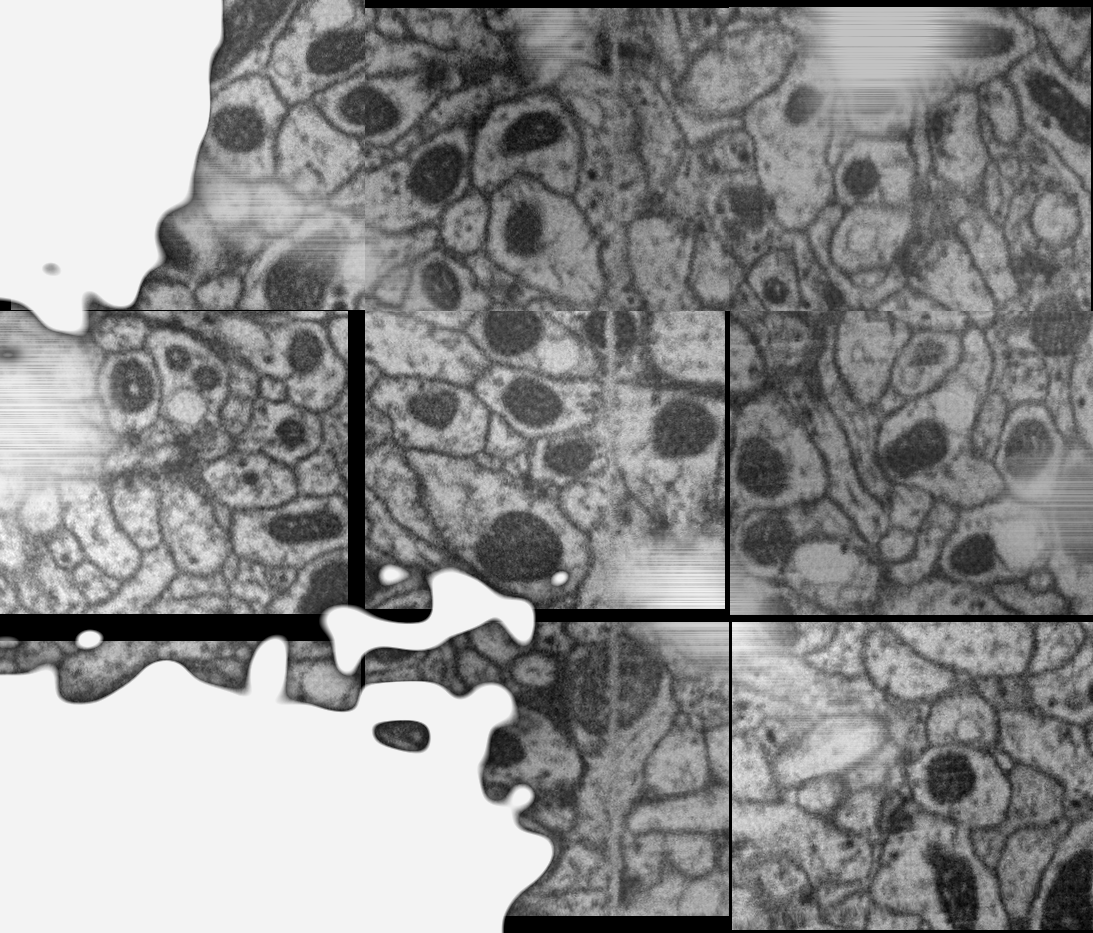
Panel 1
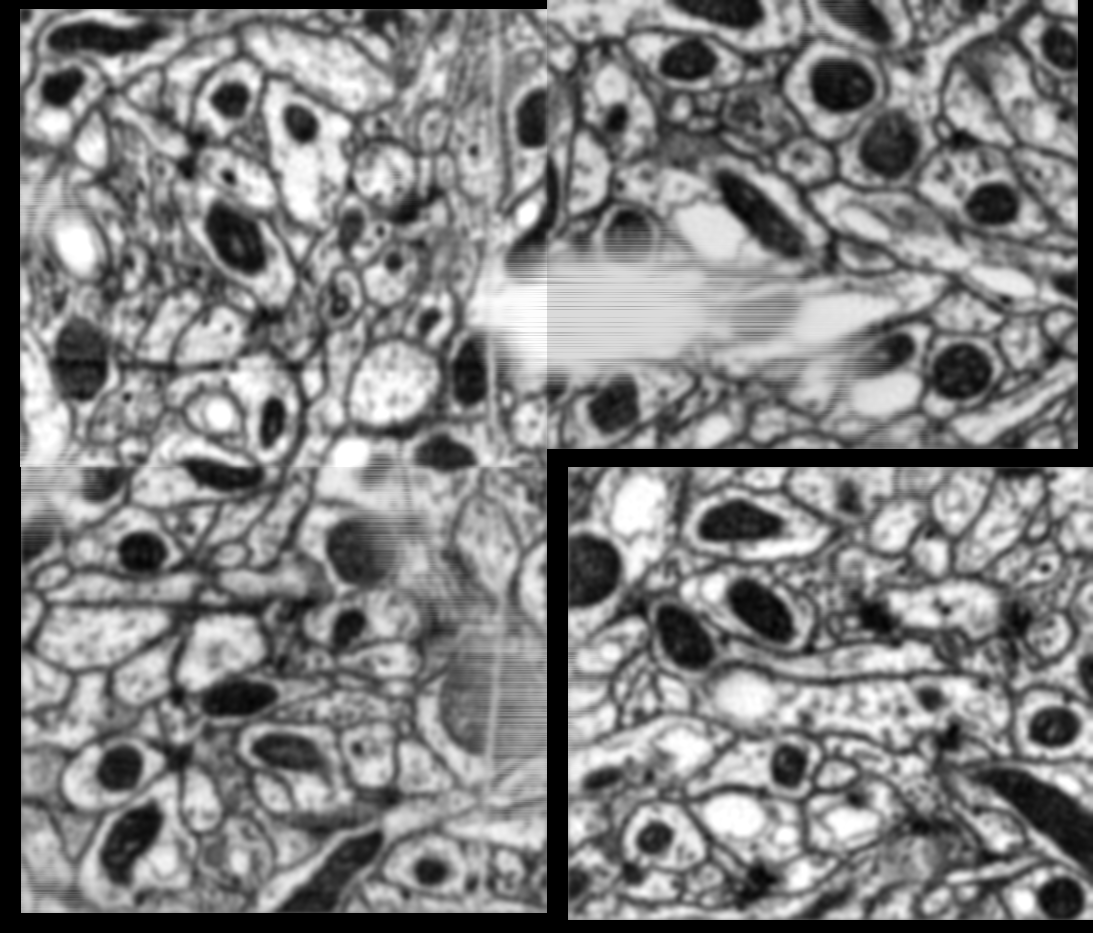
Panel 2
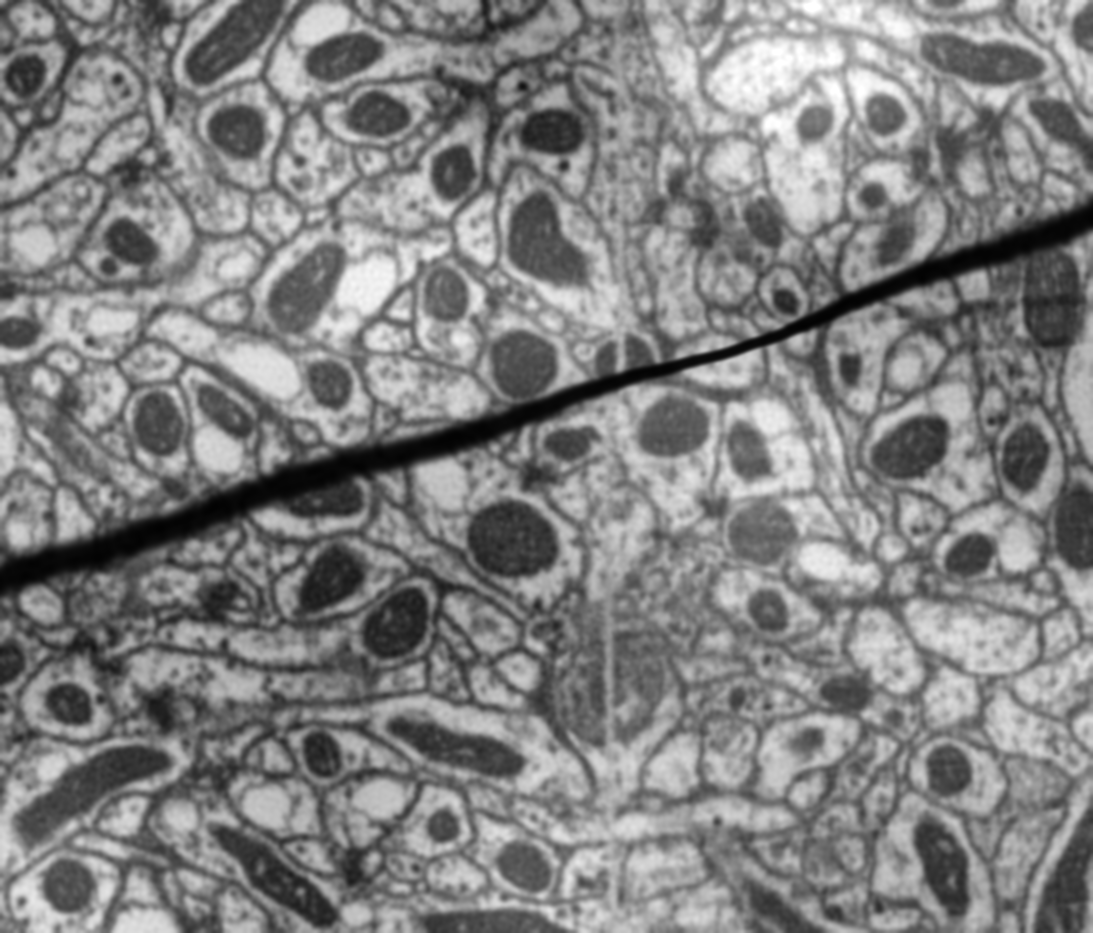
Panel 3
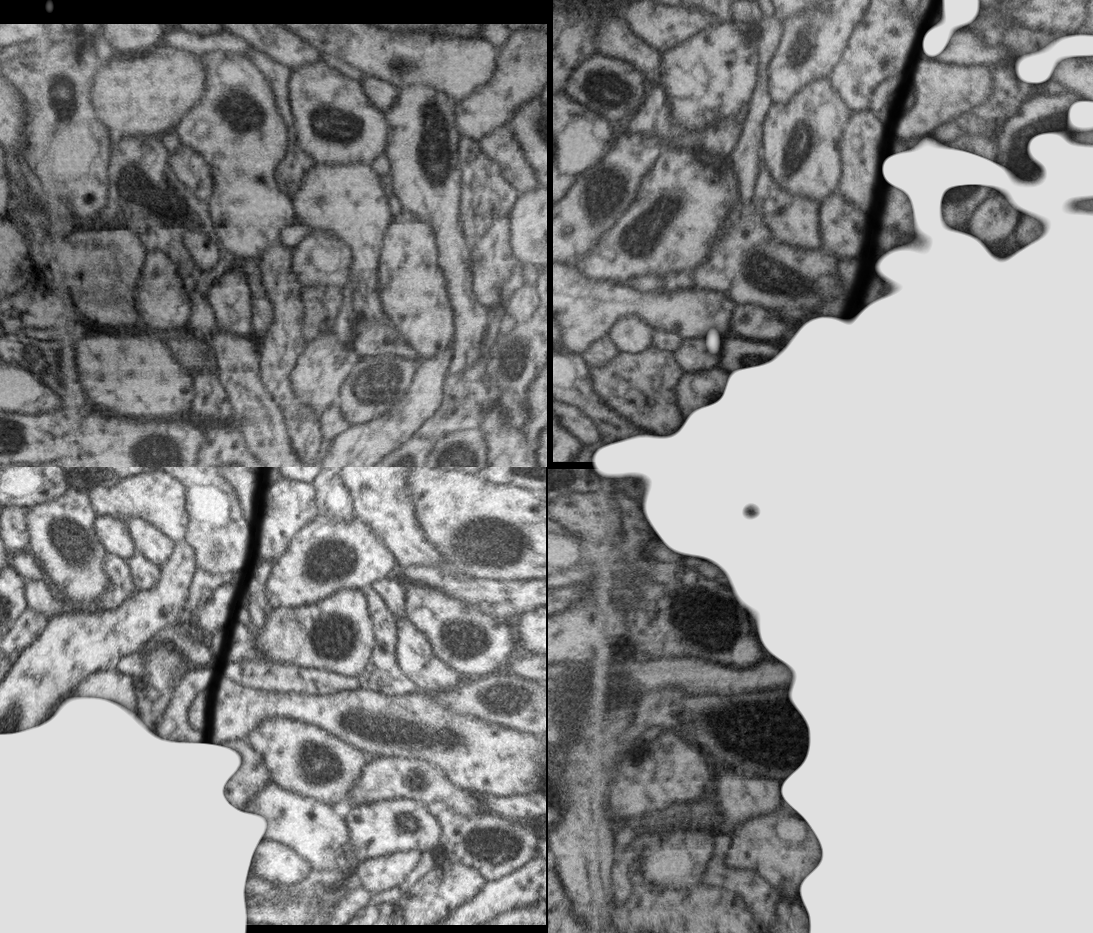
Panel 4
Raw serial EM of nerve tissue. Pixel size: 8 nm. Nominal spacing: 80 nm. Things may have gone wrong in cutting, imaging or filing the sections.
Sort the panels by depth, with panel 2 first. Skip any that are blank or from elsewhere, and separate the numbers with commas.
2, 3, 1, 4

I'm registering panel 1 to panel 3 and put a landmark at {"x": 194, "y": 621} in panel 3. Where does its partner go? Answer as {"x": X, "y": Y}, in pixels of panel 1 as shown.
{"x": 200, "y": 668}

